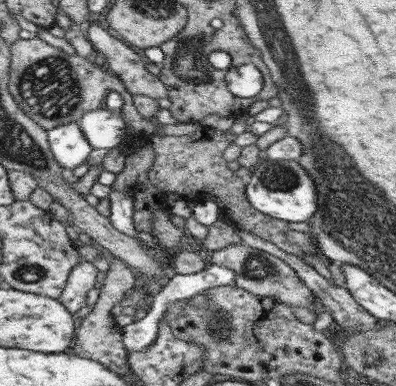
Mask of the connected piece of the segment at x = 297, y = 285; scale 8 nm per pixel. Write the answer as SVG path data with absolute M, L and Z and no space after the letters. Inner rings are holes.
M247 243L230 245L224 249L216 250L209 254L209 264L226 266L236 273L234 285L250 291L257 296L274 298L286 306L296 306L312 310L316 313L316 307L312 301L312 291L300 281L296 272L277 257L260 249L255 249Z

